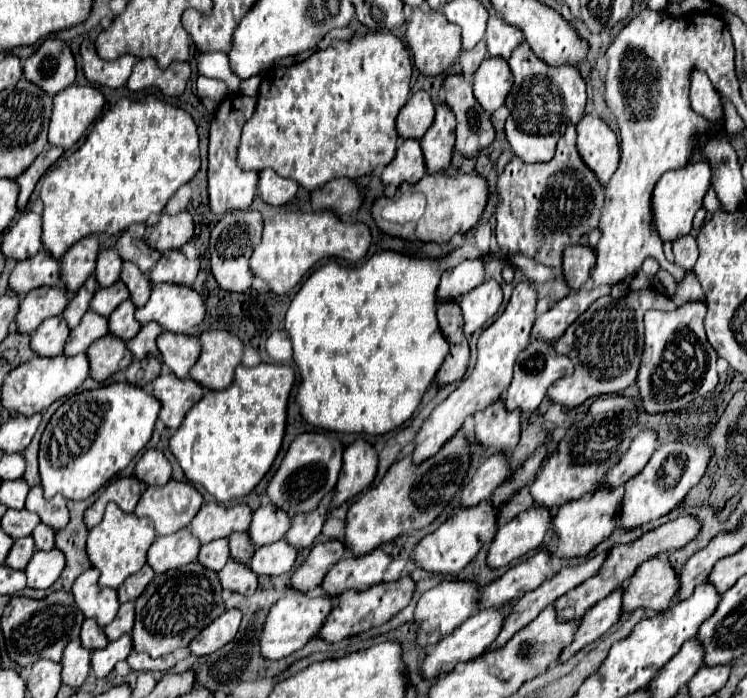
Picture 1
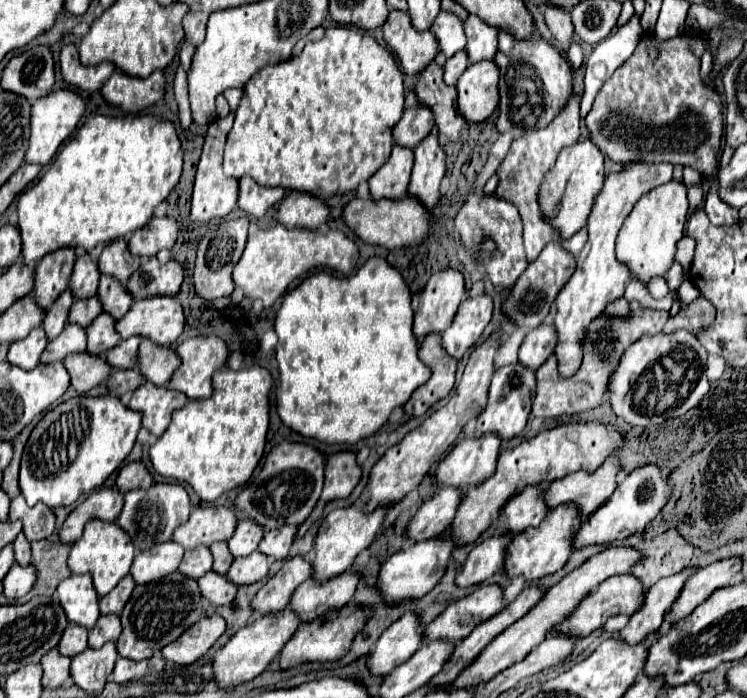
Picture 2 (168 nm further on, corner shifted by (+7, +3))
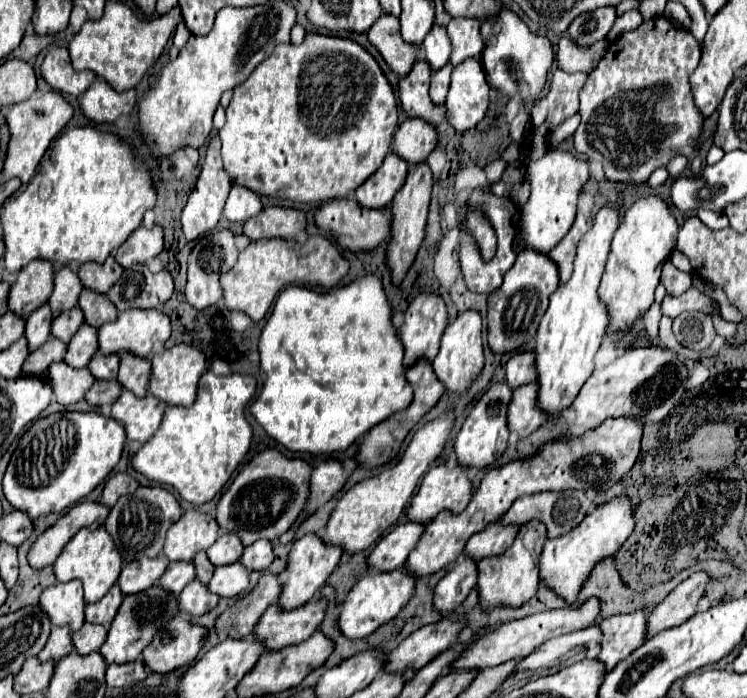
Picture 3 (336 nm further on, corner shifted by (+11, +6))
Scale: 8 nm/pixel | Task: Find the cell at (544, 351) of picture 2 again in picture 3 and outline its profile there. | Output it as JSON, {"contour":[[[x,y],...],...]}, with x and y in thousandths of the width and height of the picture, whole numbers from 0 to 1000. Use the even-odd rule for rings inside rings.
{"contour":[[[693,503],[677,520],[677,546],[683,554],[696,554],[718,543],[718,517],[715,503]]]}

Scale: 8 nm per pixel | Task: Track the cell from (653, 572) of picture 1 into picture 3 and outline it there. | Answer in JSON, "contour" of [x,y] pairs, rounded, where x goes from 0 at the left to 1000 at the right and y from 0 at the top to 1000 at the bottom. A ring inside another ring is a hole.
{"contour":[[[787,858],[782,867],[774,870],[760,870],[760,872],[739,872],[739,875],[728,875],[728,878],[718,878],[710,884],[701,884],[696,890],[683,890],[675,895],[667,895],[664,901],[648,907],[640,918],[635,918],[618,938],[616,944],[610,944],[605,950],[605,956],[618,956],[618,958],[651,958],[651,956],[664,956],[675,947],[683,944],[693,944],[693,941],[704,941],[710,938],[715,930],[720,930],[728,918],[750,913],[755,907],[771,904],[771,901],[782,901],[787,895],[793,895],[798,887],[803,884],[803,858]]]}

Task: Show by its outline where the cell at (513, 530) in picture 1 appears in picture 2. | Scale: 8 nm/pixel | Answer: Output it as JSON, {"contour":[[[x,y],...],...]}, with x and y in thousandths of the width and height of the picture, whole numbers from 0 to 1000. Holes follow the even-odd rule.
{"contour":[[[659,768],[645,779],[635,782],[624,805],[618,808],[616,819],[610,822],[610,840],[616,842],[637,840],[651,828],[656,828],[664,817],[669,817],[669,811],[675,808],[675,788],[680,785],[683,774],[685,771]]]}

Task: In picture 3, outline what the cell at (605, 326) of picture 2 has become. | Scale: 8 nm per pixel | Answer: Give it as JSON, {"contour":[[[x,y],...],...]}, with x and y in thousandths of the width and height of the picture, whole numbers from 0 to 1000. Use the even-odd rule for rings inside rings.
{"contour":[[[720,546],[704,549],[704,554],[693,554],[685,566],[683,583],[680,583],[680,609],[683,617],[691,617],[696,626],[707,626],[712,617],[718,617],[736,595],[718,580],[720,566]]]}

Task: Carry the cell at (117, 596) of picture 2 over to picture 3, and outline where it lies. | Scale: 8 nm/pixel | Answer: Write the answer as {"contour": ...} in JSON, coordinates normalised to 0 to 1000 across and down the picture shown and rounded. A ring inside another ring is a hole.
{"contour":[[[153,838],[139,852],[139,858],[115,867],[115,878],[112,878],[115,881],[115,890],[118,893],[137,893],[137,895],[145,898],[150,893],[153,881],[158,878],[158,870],[161,867],[163,867],[163,847],[161,847],[161,841]]]}

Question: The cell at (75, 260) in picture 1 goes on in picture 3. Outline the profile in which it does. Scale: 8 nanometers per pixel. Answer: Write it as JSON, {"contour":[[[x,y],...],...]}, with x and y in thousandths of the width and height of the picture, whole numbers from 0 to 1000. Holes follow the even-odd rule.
{"contour":[[[48,371],[27,388],[21,405],[13,414],[11,440],[27,454],[37,454],[43,446],[56,440],[70,420],[72,380],[59,377],[59,371]]]}

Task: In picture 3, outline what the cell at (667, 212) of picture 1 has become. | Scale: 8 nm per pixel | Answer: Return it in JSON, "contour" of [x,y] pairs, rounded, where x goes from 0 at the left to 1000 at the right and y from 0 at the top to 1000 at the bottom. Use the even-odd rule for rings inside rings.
{"contour":[[[881,279],[854,285],[835,308],[817,354],[811,388],[803,405],[803,426],[814,437],[814,474],[838,474],[854,451],[876,434],[876,414],[884,403],[884,383],[905,354],[908,319],[894,291]]]}

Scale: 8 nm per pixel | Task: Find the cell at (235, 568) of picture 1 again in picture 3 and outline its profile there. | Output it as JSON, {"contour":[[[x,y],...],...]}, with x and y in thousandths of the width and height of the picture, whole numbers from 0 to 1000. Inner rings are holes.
{"contour":[[[260,830],[241,850],[241,872],[252,875],[260,884],[273,881],[292,867],[292,858],[295,855],[284,852],[284,847],[278,847],[273,835],[262,835],[262,830]]]}

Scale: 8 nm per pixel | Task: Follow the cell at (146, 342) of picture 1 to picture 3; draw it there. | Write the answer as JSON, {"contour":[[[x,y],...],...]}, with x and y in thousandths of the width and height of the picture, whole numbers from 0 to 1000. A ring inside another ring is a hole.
{"contour":[[[129,506],[118,523],[129,543],[155,543],[155,526],[161,526],[158,509],[134,509]]]}

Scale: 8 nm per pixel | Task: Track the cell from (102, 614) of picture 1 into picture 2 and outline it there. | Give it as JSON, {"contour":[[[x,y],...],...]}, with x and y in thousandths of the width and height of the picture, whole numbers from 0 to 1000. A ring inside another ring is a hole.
{"contour":[[[96,822],[86,834],[80,834],[75,842],[75,854],[80,868],[88,877],[91,891],[99,891],[112,897],[115,903],[123,903],[123,897],[134,885],[134,877],[131,877],[131,851],[118,822],[110,822],[110,825]]]}

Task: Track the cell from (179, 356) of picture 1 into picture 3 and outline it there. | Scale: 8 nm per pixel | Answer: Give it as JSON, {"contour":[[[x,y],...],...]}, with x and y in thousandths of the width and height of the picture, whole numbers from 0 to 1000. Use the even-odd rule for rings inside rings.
{"contour":[[[161,509],[158,546],[179,566],[193,569],[198,563],[198,537],[203,520],[198,514],[182,514],[182,509]]]}

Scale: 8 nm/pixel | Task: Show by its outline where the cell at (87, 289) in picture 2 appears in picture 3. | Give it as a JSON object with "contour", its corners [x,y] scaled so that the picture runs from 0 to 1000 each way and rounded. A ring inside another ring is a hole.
{"contour":[[[91,380],[91,383],[83,383],[78,391],[75,391],[75,400],[72,400],[72,417],[64,428],[72,451],[80,451],[86,446],[94,446],[96,440],[102,440],[102,428],[107,426],[107,417],[112,411],[107,411],[107,397],[102,394],[102,388]]]}

